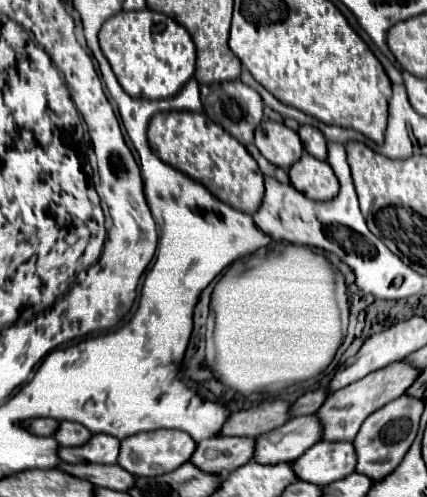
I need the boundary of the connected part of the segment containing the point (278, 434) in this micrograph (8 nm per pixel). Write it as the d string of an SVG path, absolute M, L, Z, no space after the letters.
M317 414L297 416L257 438L255 460L263 464L293 462L323 438L323 426Z

